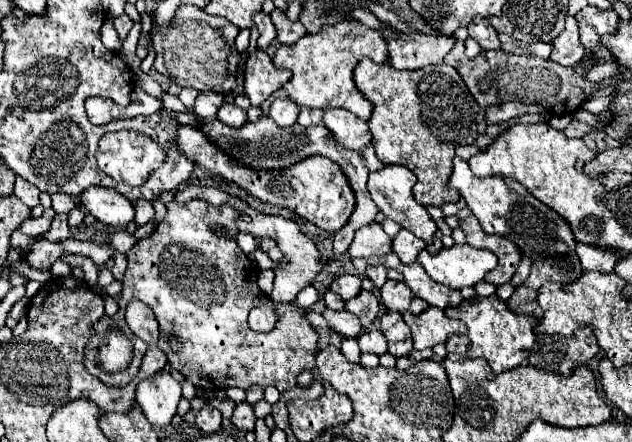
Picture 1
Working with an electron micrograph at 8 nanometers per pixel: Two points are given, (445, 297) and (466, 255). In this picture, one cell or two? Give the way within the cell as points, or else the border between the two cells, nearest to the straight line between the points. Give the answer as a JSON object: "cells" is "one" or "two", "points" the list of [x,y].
{"cells":"two","points":[[416,261],[425,269],[431,280],[444,284],[447,288],[460,291]]}

